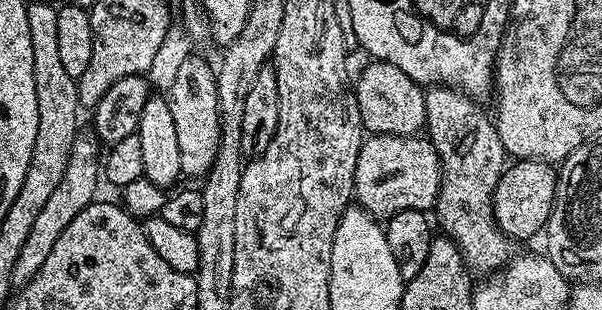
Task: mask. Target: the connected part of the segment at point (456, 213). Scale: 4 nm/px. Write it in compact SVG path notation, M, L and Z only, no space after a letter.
M445 85L431 86L429 90L426 91L426 126L424 131L429 138L431 145L436 149L438 160L442 166L442 184L440 185L440 193L438 194L438 201L436 204L436 212L438 211L438 219L436 215L437 226L439 223L439 225L442 226L442 228L440 228L441 234L447 235L460 249L460 253L464 257L466 266L470 268L471 272L478 274L479 271L479 273L482 274L482 277L486 277L505 267L512 258L512 250L510 251L510 247L512 247L511 240L506 238L506 234L498 228L496 221L494 220L494 190L500 181L503 171L505 171L508 166L508 156L504 149L504 145L500 141L500 133L496 129L494 119L491 118L491 116L486 116L478 107L481 106L479 106L475 100L471 99L469 95L465 95L461 89L455 89Z

